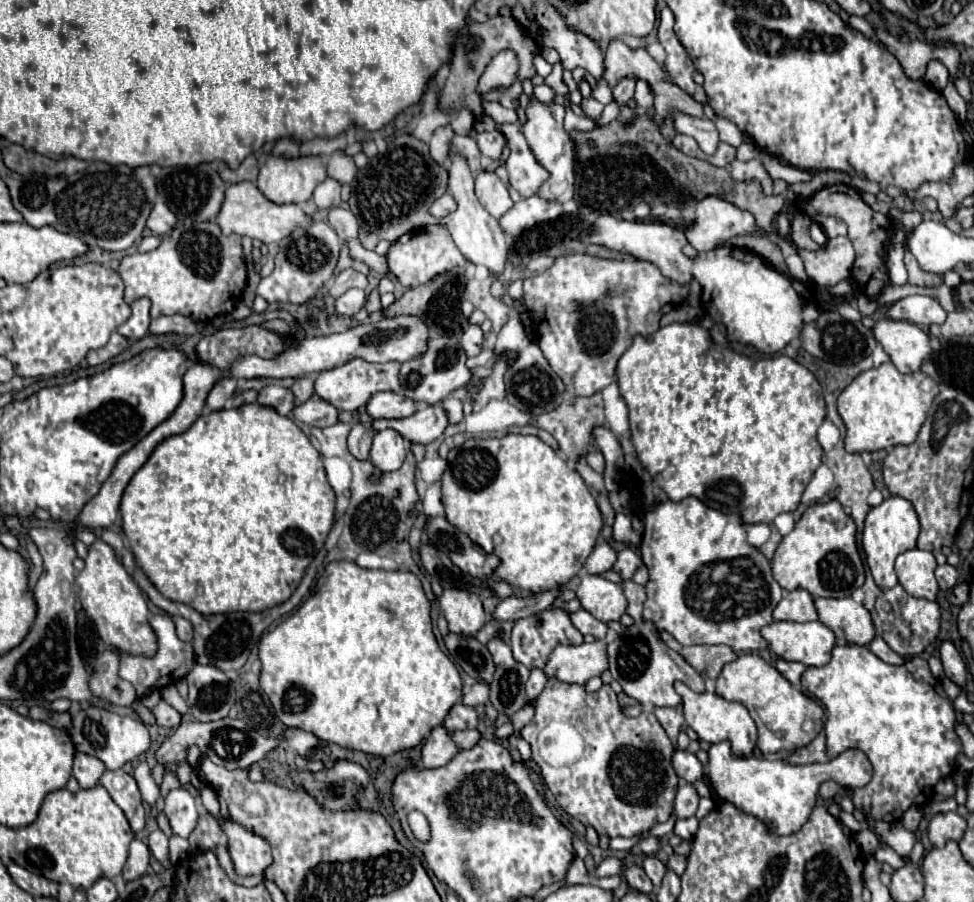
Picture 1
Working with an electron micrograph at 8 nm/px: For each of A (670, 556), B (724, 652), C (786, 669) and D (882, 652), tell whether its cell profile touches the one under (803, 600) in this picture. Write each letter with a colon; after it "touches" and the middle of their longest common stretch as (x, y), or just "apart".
A: touches (776, 606)
B: apart
C: apart
D: apart

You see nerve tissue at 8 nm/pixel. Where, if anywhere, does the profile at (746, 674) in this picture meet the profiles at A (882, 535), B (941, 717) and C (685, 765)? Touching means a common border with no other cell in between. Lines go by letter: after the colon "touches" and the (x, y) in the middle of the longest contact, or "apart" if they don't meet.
A: apart
B: touches (823, 721)
C: apart

